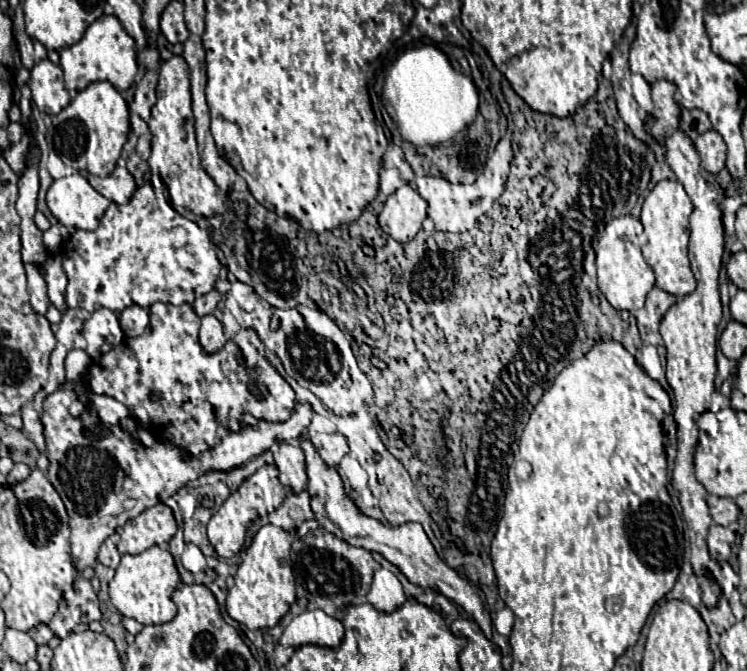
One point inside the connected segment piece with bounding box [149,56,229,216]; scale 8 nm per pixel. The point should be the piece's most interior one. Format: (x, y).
(175, 154)

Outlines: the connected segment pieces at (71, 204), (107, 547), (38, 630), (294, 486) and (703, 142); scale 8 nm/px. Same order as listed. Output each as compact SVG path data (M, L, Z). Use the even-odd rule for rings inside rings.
M75 172L55 180L49 186L47 206L61 224L81 230L95 230L101 214L109 206L109 200L101 196L83 174Z
M115 532L109 536L109 540L105 540L102 546L100 547L97 562L109 566L109 568L115 568L119 564L119 558L121 554L117 552L117 544L120 540L120 535Z
M41 623L28 631L37 645L47 644L55 635L47 624Z
M277 440L271 446L271 452L275 458L275 466L279 470L279 480L293 492L305 490L307 474L305 474L305 456L301 448L287 444L283 440Z
M709 130L701 134L699 138L695 138L693 144L695 144L695 150L699 152L701 166L707 172L717 174L725 167L725 142L721 134L717 134L715 130Z

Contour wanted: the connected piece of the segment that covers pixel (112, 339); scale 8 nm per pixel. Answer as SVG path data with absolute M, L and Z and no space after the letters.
M107 308L95 310L91 318L85 320L81 334L87 340L85 352L91 356L91 360L99 360L103 354L123 342L123 330L119 326L119 320L115 312Z

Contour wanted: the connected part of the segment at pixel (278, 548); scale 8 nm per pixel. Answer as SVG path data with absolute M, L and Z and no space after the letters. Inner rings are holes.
M267 524L257 530L251 540L251 546L245 550L245 556L235 574L235 586L227 592L227 614L245 624L251 630L273 628L295 602L295 582L289 560L291 540L289 532Z

